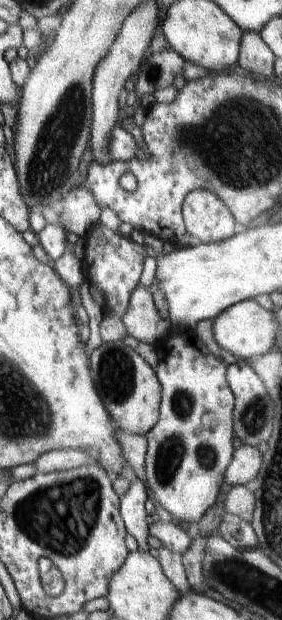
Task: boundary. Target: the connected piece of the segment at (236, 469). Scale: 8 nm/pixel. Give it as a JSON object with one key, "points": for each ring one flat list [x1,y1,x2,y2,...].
{"points":[[243,445,233,451,233,458,224,474,224,482,230,487,247,486,262,469,263,456,256,447]]}

